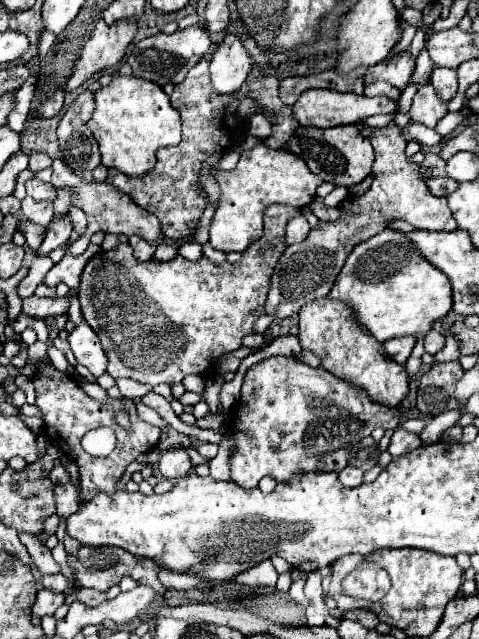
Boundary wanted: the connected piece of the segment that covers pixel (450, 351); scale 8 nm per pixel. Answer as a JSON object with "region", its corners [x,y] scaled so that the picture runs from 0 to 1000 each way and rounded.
{"region":[[[929,523],[929,526],[933,526],[933,538],[929,538],[929,545],[925,545],[921,551],[908,554],[908,563],[912,563],[912,567],[942,567],[942,563],[958,563],[962,551],[958,551],[954,532],[950,532],[946,526],[937,526],[937,523]]]}

